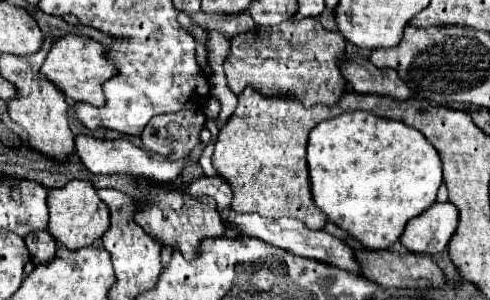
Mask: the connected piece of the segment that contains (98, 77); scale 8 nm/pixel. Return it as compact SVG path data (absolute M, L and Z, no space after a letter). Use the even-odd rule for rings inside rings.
M64 36L60 40L56 40L40 68L40 72L52 80L60 90L64 90L66 98L74 100L74 102L90 102L94 106L104 106L104 82L110 80L112 76L116 76L116 64L108 58L110 48L86 38L86 36Z

